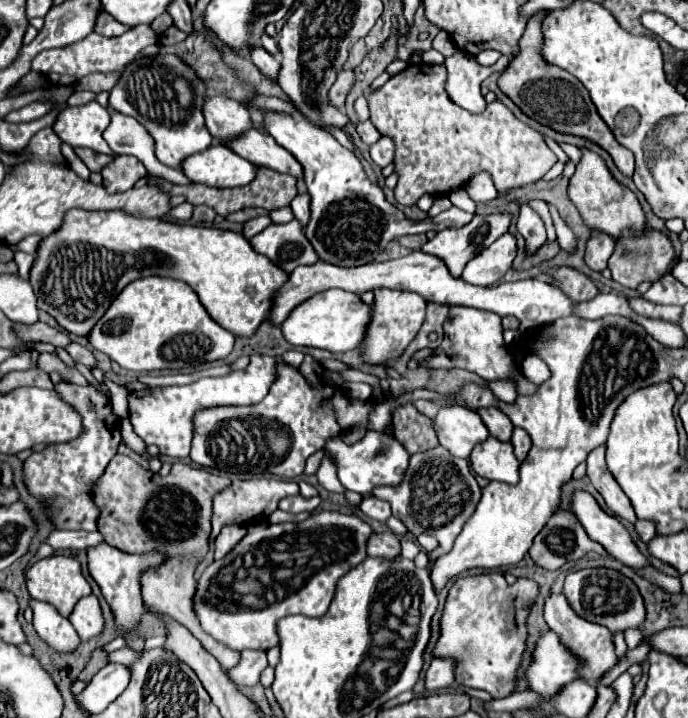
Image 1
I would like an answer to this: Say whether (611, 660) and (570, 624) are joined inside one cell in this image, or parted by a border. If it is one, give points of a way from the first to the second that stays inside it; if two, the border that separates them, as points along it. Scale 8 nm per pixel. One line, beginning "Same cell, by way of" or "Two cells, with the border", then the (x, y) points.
Same cell, by way of (607, 661)

